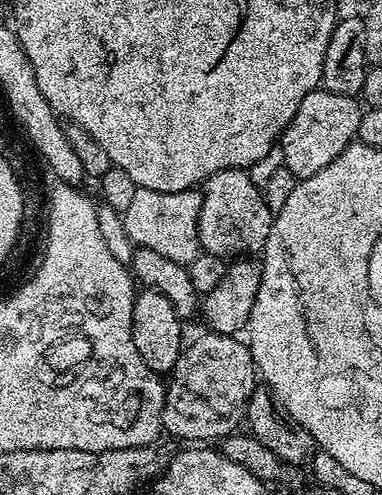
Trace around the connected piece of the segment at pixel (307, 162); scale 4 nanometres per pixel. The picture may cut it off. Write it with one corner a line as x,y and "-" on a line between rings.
321,86
315,88
313,92
304,94
304,102
300,102
296,114
292,114
292,122
288,122
288,126
283,130
280,137
280,147
284,154
284,166
288,170
292,170
295,181
307,180
312,178
312,174
320,174
320,170
324,170
324,166
328,166
328,162
340,158
342,151
349,144
355,143
360,118
364,111
363,105
358,105
358,102
355,97
328,92

